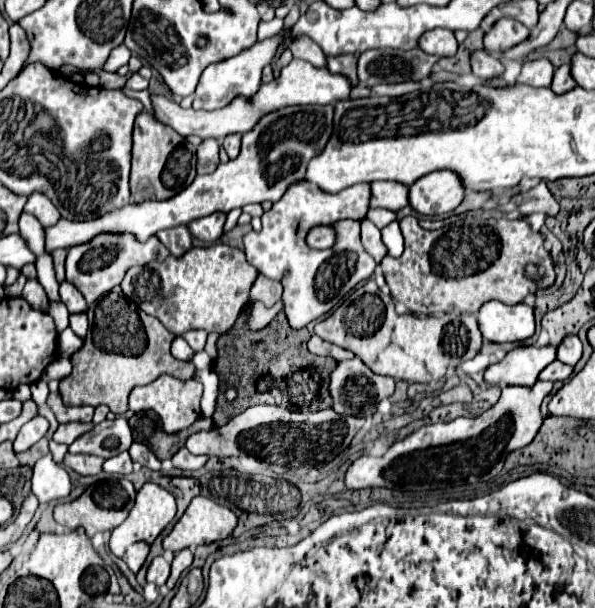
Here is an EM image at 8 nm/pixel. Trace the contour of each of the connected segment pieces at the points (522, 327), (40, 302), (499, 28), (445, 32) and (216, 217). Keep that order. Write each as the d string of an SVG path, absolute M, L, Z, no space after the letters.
M487 301L479 309L479 331L489 343L519 343L533 335L535 317L527 303L505 305L501 301Z
M37 279L25 283L21 297L23 297L35 311L43 311L43 313L47 313L47 309L49 309L49 301L47 301L47 295L45 295L45 291L41 289L41 285L39 285Z
M505 17L505 19L499 19L483 35L483 45L487 51L507 51L517 43L525 41L527 37L529 37L529 29L525 25L519 25L519 21Z
M431 29L423 33L423 37L419 37L419 49L429 55L449 57L457 53L457 41L453 37L453 31L449 29Z
M213 213L191 221L187 229L189 229L189 235L199 241L217 241L223 233L223 223L225 223L225 213Z

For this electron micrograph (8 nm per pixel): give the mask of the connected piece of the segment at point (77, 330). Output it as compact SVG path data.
M77 313L77 315L71 315L69 317L69 327L73 329L73 333L77 337L85 337L87 335L87 315L85 313Z

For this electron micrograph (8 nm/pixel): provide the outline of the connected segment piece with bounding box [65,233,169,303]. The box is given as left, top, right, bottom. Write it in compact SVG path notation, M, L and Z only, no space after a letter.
M97 235L93 241L85 243L85 245L77 245L75 249L67 251L67 259L65 259L65 279L75 285L81 295L85 297L87 303L93 303L101 297L105 297L115 285L119 285L123 281L123 275L127 273L127 269L135 267L135 265L147 265L149 261L165 261L169 255L167 247L157 239L151 237L147 243L139 243L135 241L131 235Z

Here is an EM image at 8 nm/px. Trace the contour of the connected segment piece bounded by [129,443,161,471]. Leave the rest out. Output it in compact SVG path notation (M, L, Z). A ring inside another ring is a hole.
M133 443L131 449L129 449L129 455L131 455L133 461L141 463L141 465L147 467L147 469L153 469L153 471L159 471L159 469L161 469L159 459L157 459L157 457L149 451L149 447L143 445L143 443Z

